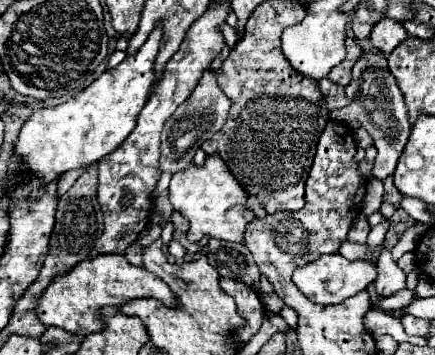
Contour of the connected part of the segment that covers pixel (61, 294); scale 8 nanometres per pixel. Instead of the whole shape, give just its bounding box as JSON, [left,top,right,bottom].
[38,254,180,336]

